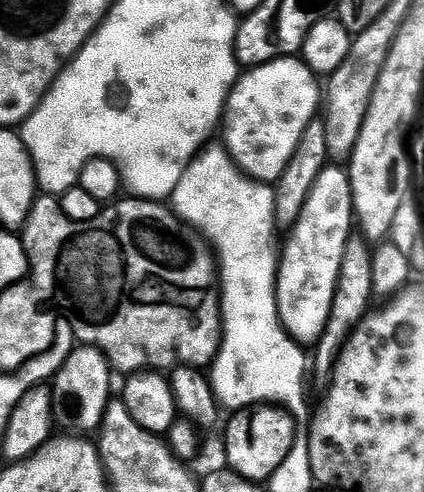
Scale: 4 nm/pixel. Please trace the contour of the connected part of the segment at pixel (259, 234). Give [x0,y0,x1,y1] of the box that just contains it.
[169,145,309,421]

